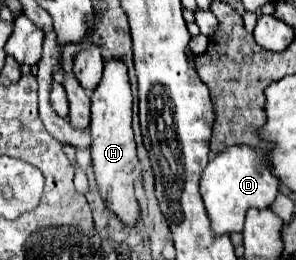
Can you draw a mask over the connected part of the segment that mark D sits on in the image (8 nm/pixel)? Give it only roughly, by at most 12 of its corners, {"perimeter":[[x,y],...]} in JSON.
{"perimeter":[[250,146],[226,148],[200,178],[212,232],[238,232],[272,206],[278,178]]}

